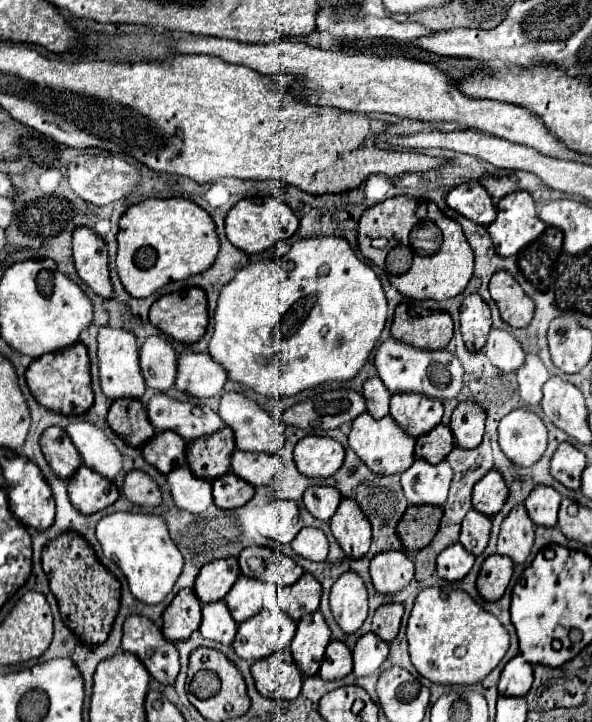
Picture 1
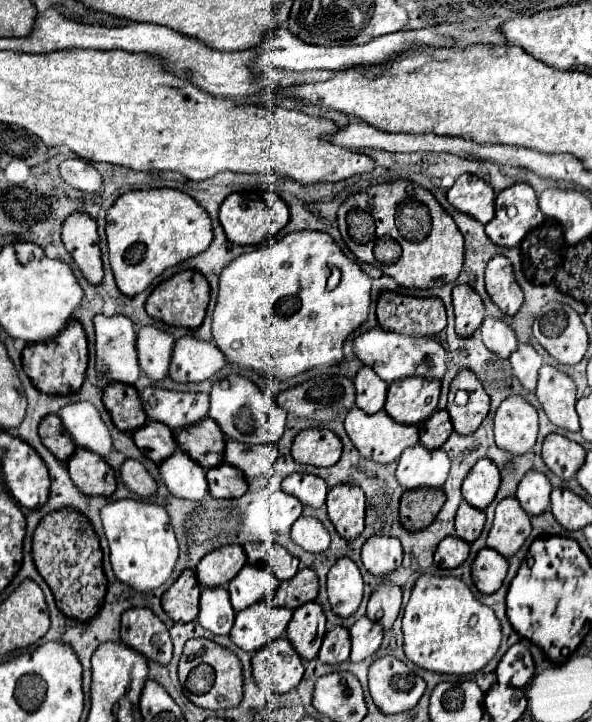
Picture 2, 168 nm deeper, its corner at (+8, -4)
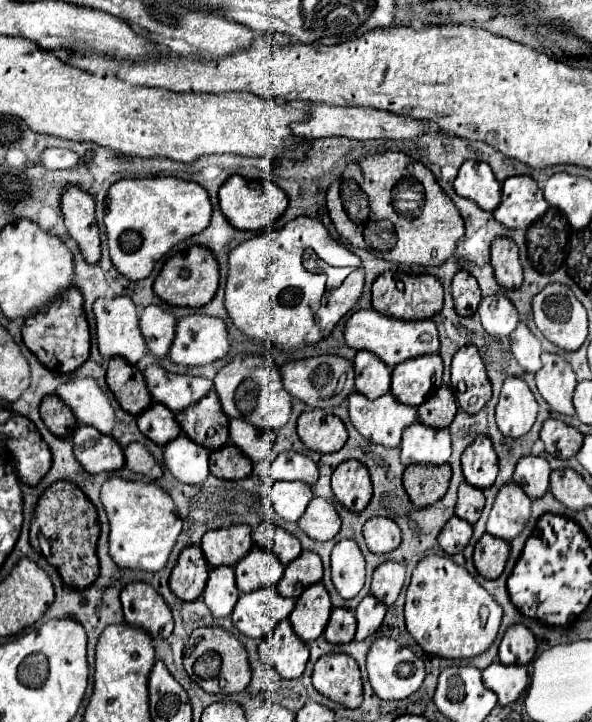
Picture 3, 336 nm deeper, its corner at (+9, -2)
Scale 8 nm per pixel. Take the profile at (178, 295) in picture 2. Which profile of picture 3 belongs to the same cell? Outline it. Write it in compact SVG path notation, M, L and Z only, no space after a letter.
M192 246L192 250L188 250L186 254L172 256L164 264L154 282L154 294L170 306L202 308L214 298L216 290L218 290L218 262L212 256L212 252L208 252L208 248L202 246Z

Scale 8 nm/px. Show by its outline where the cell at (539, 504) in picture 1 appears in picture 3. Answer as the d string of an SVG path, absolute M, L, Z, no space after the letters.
M526 456L516 464L514 482L532 498L542 498L550 484L550 466L540 456Z

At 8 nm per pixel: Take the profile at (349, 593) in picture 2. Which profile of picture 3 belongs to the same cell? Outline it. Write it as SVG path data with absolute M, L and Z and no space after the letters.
M342 540L332 550L332 582L342 598L354 598L364 586L364 556L354 540Z

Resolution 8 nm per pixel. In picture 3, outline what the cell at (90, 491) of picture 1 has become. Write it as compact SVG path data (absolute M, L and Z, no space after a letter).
M78 426L72 434L74 456L88 474L116 472L124 466L124 452L114 438L100 434L92 426Z

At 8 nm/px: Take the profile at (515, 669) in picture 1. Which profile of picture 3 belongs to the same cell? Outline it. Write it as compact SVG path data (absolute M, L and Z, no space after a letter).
M514 624L506 630L502 642L500 642L500 662L514 666L528 666L534 660L536 654L536 640L532 636L532 632L522 626L522 624Z

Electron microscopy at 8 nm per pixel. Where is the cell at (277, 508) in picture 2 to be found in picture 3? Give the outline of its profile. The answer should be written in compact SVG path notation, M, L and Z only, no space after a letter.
M274 482L272 486L274 508L286 522L298 522L310 500L312 488L304 482Z

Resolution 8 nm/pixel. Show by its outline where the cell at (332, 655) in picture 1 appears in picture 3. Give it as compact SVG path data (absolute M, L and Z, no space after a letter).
M342 608L332 610L332 616L324 630L324 638L328 638L328 642L332 642L332 644L348 644L354 640L354 632L356 632L354 614L350 610L342 610Z

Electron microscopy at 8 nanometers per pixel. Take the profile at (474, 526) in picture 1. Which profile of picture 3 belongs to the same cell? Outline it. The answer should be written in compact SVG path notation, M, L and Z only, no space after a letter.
M462 482L458 488L458 504L456 504L456 516L462 518L468 524L476 524L484 508L484 494L482 490Z

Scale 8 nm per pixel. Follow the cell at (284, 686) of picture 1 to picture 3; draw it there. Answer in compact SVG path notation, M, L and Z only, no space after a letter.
M288 620L280 622L276 630L260 642L260 654L284 680L300 678L308 662L308 646L296 636Z

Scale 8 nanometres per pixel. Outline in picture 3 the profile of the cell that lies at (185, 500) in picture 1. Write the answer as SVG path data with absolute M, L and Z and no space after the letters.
M184 434L164 446L166 468L178 482L190 486L196 486L208 478L208 454L210 452L204 446L196 446L196 442Z

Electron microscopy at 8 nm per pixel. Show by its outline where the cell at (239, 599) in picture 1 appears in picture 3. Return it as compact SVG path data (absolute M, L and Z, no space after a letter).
M252 548L236 566L236 588L244 594L260 590L264 586L274 586L278 584L278 580L284 574L284 566L280 564L280 560L268 552L268 550L260 550L260 548Z

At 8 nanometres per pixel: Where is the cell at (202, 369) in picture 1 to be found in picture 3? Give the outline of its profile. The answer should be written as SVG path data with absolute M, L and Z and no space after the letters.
M190 314L176 324L170 360L182 366L206 366L228 354L228 334L220 318Z

